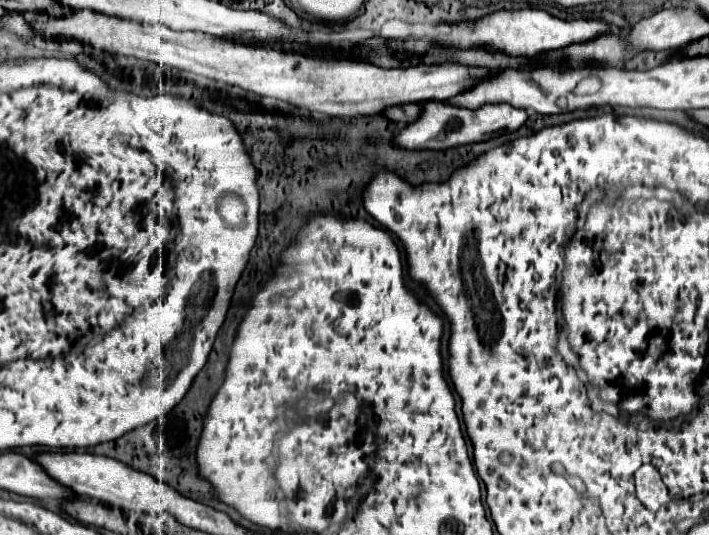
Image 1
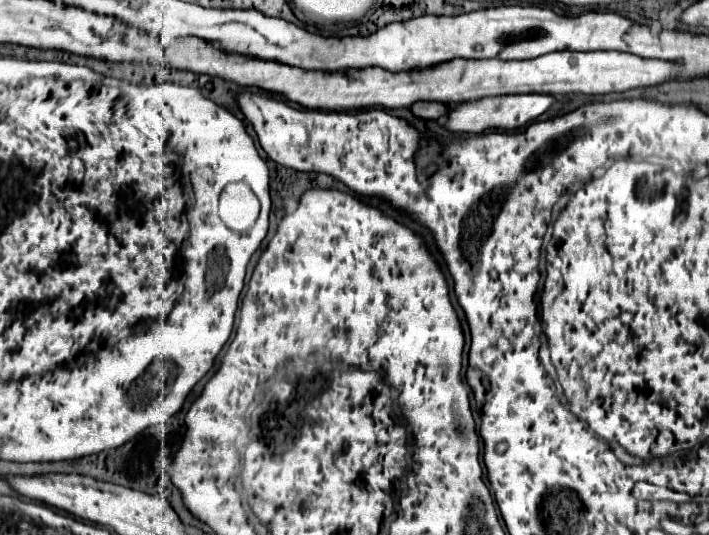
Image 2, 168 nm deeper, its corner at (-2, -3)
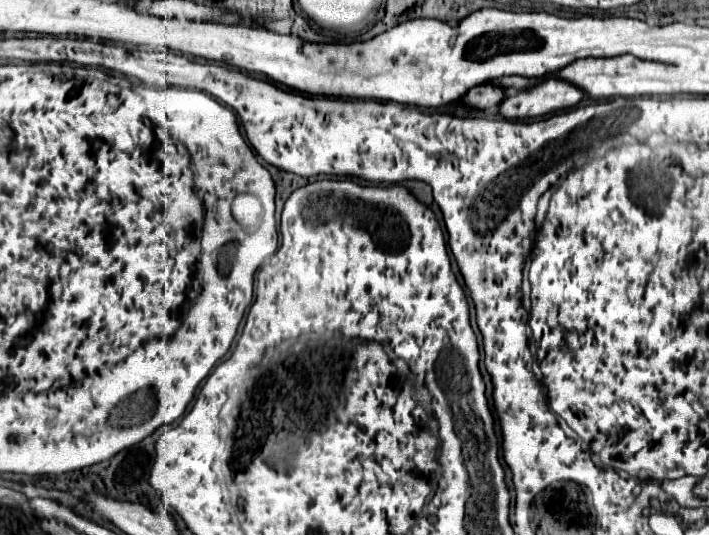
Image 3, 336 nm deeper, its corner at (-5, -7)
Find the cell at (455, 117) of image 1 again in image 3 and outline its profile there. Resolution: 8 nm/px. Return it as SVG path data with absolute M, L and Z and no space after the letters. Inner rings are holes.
M543 79L525 91L507 95L499 105L499 113L507 119L541 117L551 111L575 107L583 97L585 93L565 83L565 79Z

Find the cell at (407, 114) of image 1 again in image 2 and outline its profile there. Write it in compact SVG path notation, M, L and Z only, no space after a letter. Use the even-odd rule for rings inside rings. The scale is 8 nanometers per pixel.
M422 101L422 103L416 103L410 107L412 113L420 119L426 119L426 121L436 121L438 117L446 115L446 107L440 105L440 103L430 103L430 101Z

